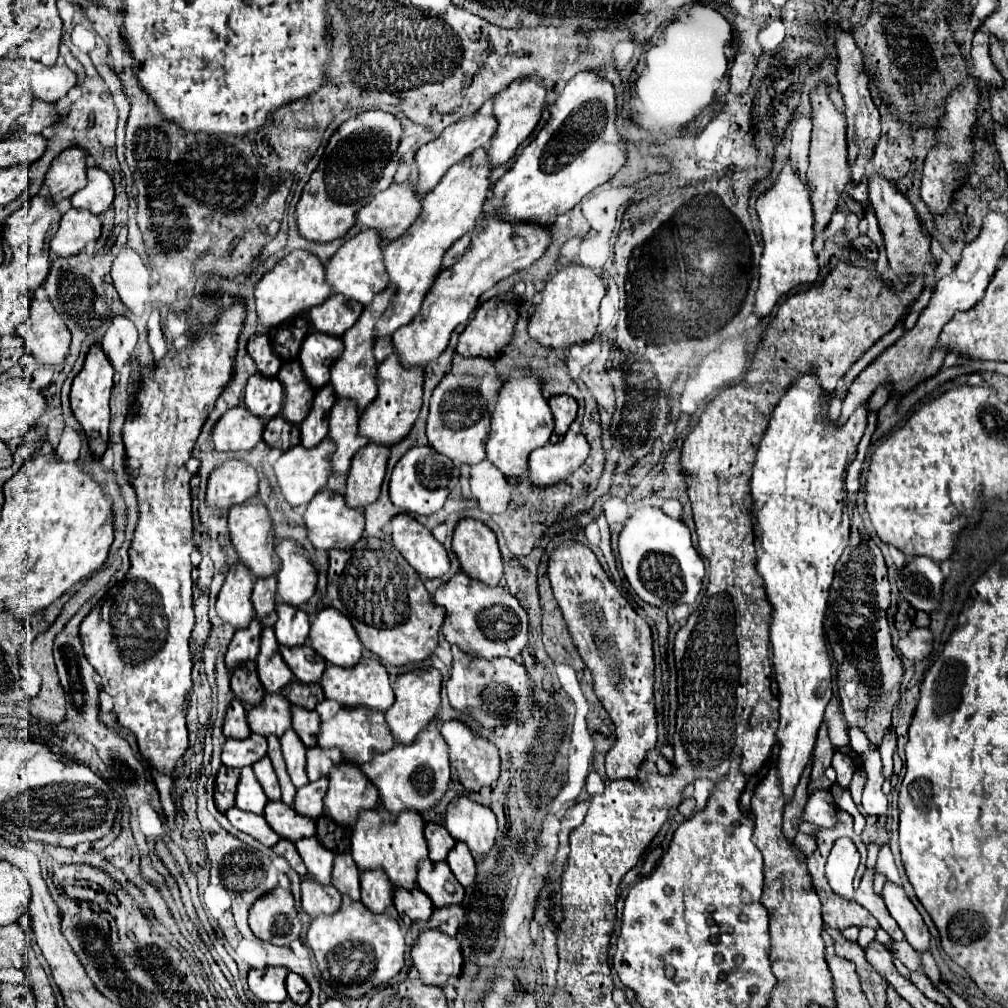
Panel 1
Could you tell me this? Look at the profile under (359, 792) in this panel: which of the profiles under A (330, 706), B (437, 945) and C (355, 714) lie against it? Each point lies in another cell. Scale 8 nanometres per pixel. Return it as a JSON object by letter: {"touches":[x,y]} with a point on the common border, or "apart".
{"A":"apart","B":"apart","C":{"touches":[351,760]}}

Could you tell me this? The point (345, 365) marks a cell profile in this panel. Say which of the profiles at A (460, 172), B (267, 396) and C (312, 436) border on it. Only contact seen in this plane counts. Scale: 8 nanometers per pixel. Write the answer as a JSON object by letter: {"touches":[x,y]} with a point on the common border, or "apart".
{"A":{"touches":[389,301]},"B":"apart","C":{"touches":[333,390]}}

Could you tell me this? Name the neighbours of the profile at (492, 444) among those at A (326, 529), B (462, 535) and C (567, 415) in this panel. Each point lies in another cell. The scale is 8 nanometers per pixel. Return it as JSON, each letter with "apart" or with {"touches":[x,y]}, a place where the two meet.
{"A":"apart","B":"apart","C":{"touches":[552,414]}}

